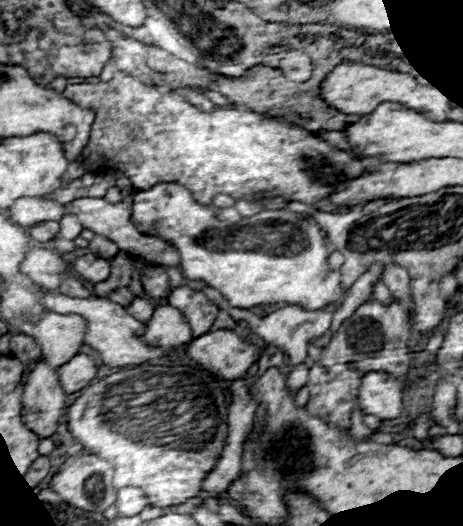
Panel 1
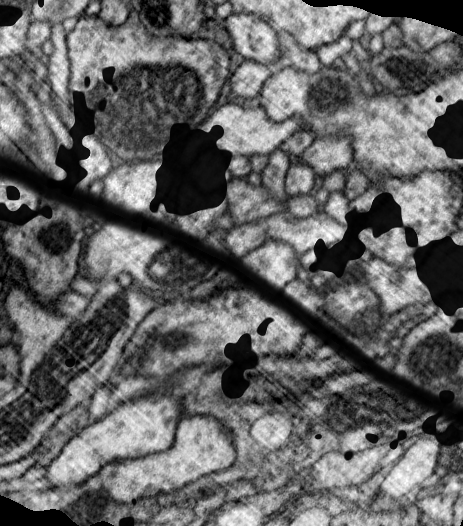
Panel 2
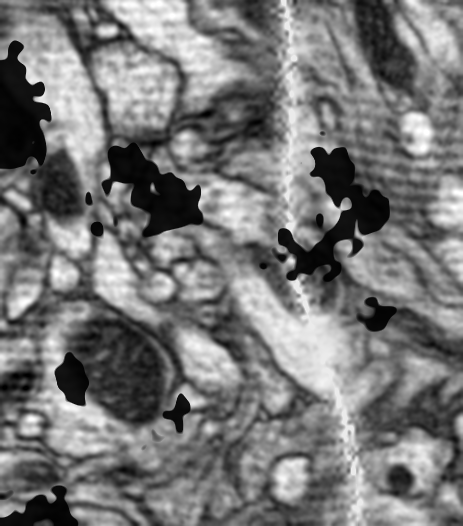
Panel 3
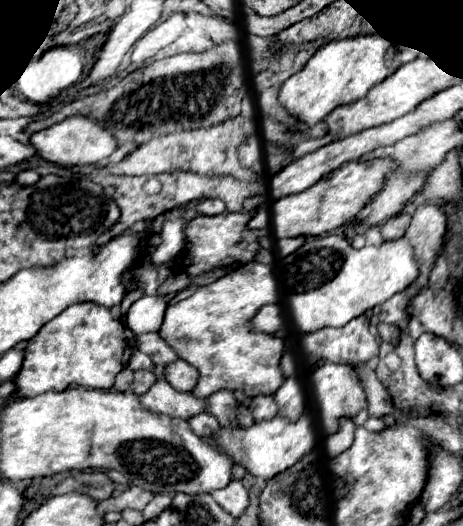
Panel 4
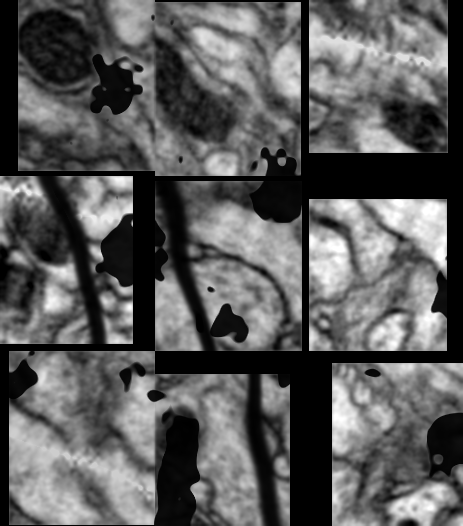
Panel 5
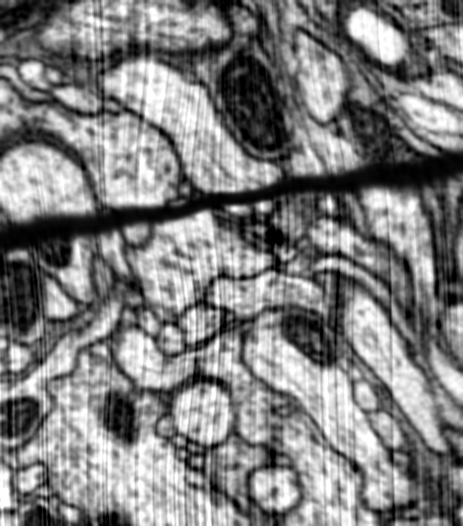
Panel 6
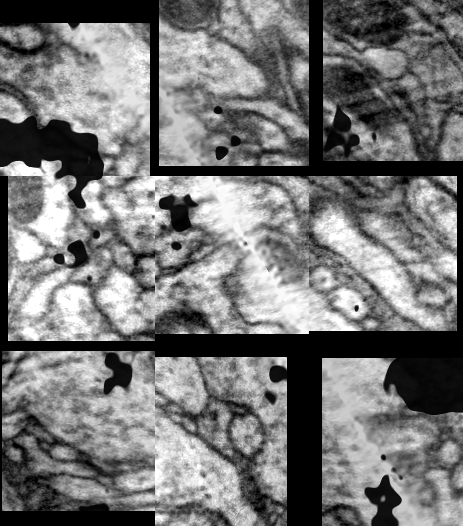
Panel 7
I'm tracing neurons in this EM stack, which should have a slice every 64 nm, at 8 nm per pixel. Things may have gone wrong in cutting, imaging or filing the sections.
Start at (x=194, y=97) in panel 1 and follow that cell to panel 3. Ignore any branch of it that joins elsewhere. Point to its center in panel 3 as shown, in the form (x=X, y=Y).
(x=330, y=118)

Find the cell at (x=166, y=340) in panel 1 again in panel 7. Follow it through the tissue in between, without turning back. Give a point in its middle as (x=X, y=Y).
(x=150, y=271)

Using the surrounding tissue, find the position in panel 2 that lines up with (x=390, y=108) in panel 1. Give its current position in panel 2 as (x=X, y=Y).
(x=162, y=444)

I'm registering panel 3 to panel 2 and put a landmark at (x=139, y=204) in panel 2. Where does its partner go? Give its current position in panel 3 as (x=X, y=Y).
(x=209, y=343)

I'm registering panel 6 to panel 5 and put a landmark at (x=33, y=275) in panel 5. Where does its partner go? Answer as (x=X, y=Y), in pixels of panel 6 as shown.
(x=35, y=275)

